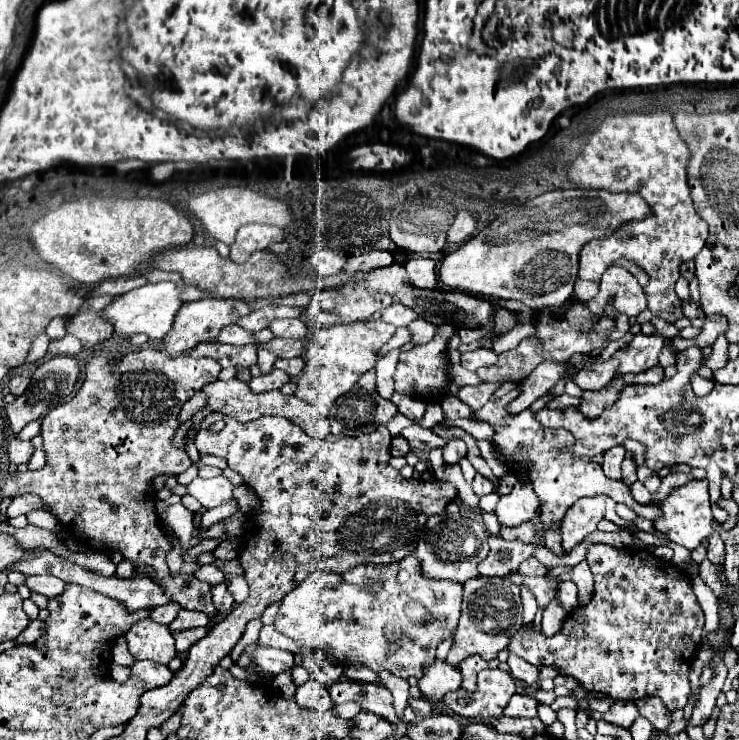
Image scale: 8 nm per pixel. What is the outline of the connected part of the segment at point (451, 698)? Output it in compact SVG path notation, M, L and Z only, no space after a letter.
M486 669L478 675L476 691L468 693L464 689L456 689L444 697L442 705L460 717L482 719L488 723L492 717L502 717L502 709L514 693L516 681L508 673L502 673L500 669Z

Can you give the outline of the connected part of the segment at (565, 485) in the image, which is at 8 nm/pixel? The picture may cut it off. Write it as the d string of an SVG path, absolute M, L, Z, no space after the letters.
M514 389L498 401L488 401L476 413L476 417L482 421L488 421L496 429L492 443L494 443L494 449L498 453L498 459L502 459L512 469L512 473L516 473L522 479L528 479L534 485L534 491L536 491L540 505L542 505L540 521L544 523L544 529L548 529L552 521L560 521L564 517L566 509L574 501L578 501L582 497L592 497L592 495L608 495L618 503L626 503L640 517L646 517L650 521L654 521L658 517L658 509L654 509L652 505L636 503L632 493L630 493L630 487L624 485L620 479L606 477L598 463L592 463L592 459L586 459L586 457L572 455L568 451L568 445L574 443L574 437L568 431L544 429L536 421L536 415L530 413L528 409L518 413L518 415L506 413L506 403L512 401L516 395L518 395L518 391Z

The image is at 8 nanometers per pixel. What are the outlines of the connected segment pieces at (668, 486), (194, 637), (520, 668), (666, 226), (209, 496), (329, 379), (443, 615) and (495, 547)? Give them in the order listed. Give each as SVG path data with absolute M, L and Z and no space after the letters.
M670 473L667 477L662 479L661 485L656 493L652 495L650 504L659 505L662 501L666 499L668 493L674 487L682 486L690 481L690 476L688 474L674 474Z
M196 627L196 629L172 633L174 639L176 639L176 651L178 651L178 653L186 653L186 651L188 651L196 641L200 641L206 633L208 633L208 627Z
M516 655L508 657L508 665L510 665L510 671L512 671L512 677L520 679L520 681L526 681L528 685L536 683L538 677L540 677L540 671L534 665L528 665L528 661L524 661Z
M618 101L617 110L612 111L617 113L607 115L610 117L606 117L606 119L602 121L602 125L590 135L590 139L588 139L586 145L584 145L584 151L578 153L576 159L570 163L570 167L566 169L566 179L568 179L568 183L570 183L574 189L606 189L606 191L610 191L610 193L638 193L642 199L646 199L646 203L648 203L648 207L650 207L650 215L646 215L646 217L640 219L640 221L628 221L626 225L623 226L623 229L612 233L610 237L602 237L602 239L595 239L590 241L590 243L586 243L586 245L582 247L582 251L580 251L580 269L578 269L578 275L580 275L580 279L586 279L586 281L600 281L602 273L604 273L612 263L616 263L616 261L624 255L624 259L636 261L636 263L650 275L650 283L644 287L644 293L646 293L646 297L648 297L648 309L650 309L656 317L662 317L662 319L674 323L676 319L682 319L682 317L684 317L684 315L682 315L682 299L680 299L680 297L676 295L676 291L674 291L674 285L676 285L676 281L680 279L680 263L682 263L682 261L688 261L688 259L694 259L694 257L702 251L702 247L706 245L706 239L708 239L708 223L704 223L702 217L698 217L698 213L696 213L696 209L694 209L694 205L692 205L690 187L688 187L688 161L692 159L692 153L690 153L688 145L684 145L684 139L680 137L676 125L674 125L672 113L668 113L668 111L658 111L658 113L631 113L632 107L633 106L621 106Z
M222 475L212 479L196 477L192 483L186 485L186 489L188 489L188 495L196 497L206 509L218 507L222 501L228 501L232 497L232 483Z
M308 317L307 320L313 327L317 327L317 329L307 343L304 357L305 367L302 375L298 377L298 383L296 383L298 389L296 389L294 395L300 397L302 401L306 401L308 405L314 405L320 413L328 413L328 409L332 407L332 403L340 395L344 395L346 391L350 391L352 385L358 381L358 377L362 373L366 373L366 371L370 371L374 367L374 363L376 363L376 351L393 337L396 327L384 321L375 320L374 317L368 317L364 321L354 321L354 323L340 323L340 325L320 325L320 323L310 321Z
M408 555L400 563L390 563L384 567L360 565L342 575L316 571L306 577L296 589L292 589L292 593L288 593L280 605L282 607L276 617L276 631L282 635L300 641L306 647L320 649L326 655L336 657L340 663L366 665L376 673L390 671L402 679L420 679L422 667L434 659L438 643L446 639L458 625L462 585L456 581L422 577L420 563L414 555Z
M488 537L490 553L480 563L480 573L488 577L504 577L512 571L518 571L518 565L524 559L530 559L536 551L534 543L524 545L522 541L504 541L496 537Z

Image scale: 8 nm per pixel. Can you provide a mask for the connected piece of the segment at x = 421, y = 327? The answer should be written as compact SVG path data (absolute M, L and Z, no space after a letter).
M422 317L412 321L412 325L408 325L408 331L412 335L412 343L418 345L418 343L428 343L434 333L436 333L436 325L432 325L430 321L424 321Z

